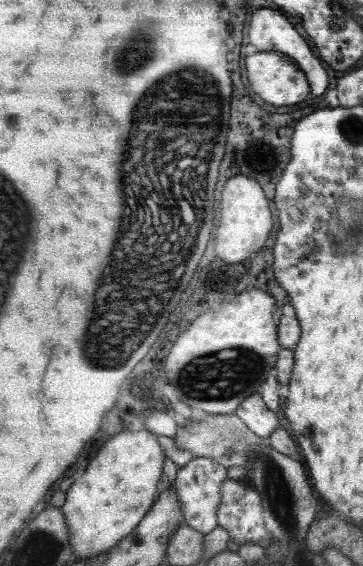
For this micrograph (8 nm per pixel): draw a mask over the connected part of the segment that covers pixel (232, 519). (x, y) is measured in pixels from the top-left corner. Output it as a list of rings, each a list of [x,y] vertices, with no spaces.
[[[227,479],[222,484],[221,494],[218,525],[240,546],[253,541],[267,548],[272,543],[272,535],[264,529],[264,502],[258,490],[251,489],[244,480]]]

